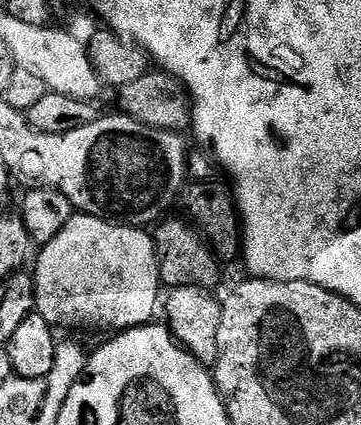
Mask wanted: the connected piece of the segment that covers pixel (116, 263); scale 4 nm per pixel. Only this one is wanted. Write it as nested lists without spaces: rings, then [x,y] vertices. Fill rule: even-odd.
[[[82,213],[72,214],[71,220],[65,225],[65,229],[61,229],[61,233],[57,233],[57,237],[53,237],[53,241],[42,244],[39,260],[35,263],[33,274],[35,276],[35,310],[41,317],[45,317],[45,321],[49,321],[52,327],[62,329],[62,327],[88,327],[91,331],[111,331],[107,333],[122,333],[128,331],[130,327],[148,326],[156,318],[155,306],[160,306],[161,291],[159,295],[159,287],[161,288],[161,280],[159,278],[159,257],[155,254],[154,238],[146,230],[137,227],[124,227],[118,223],[106,223],[103,219],[98,219],[92,215],[84,215]]]

